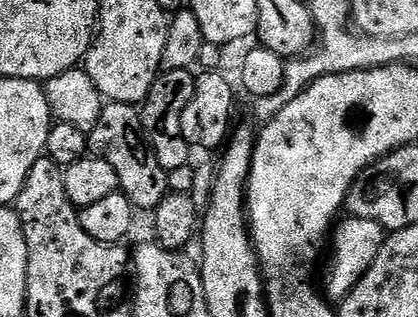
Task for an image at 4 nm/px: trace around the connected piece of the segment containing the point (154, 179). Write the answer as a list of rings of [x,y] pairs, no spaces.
[[[107,101],[100,112],[100,120],[96,120],[96,128],[92,128],[88,132],[88,150],[93,157],[103,158],[108,160],[108,164],[112,164],[112,168],[118,177],[119,191],[134,205],[135,211],[153,212],[160,204],[160,200],[166,198],[168,171],[160,168],[156,156],[150,150],[142,132],[142,116],[137,105],[129,102]]]

